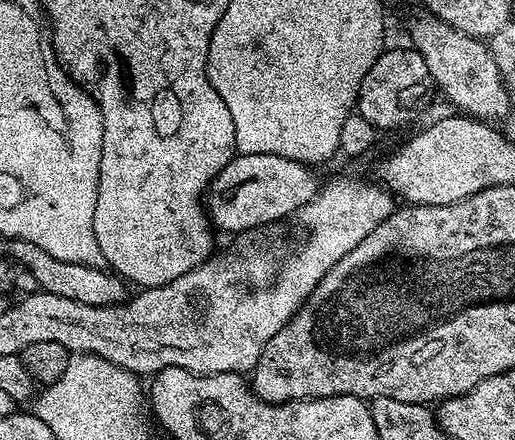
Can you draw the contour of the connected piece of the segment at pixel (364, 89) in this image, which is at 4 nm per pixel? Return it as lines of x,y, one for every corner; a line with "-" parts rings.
404,46
404,48
391,48
379,53
379,57
373,62
373,66
369,66
369,72
365,74
365,78
359,87
359,98
357,101
357,112
365,118
365,122
369,122
376,130
383,128
399,128
402,124
407,124
423,107
427,104
431,92
433,96
433,85
431,83
431,75
429,74
429,66
425,66
425,58
421,58
421,54
416,48

